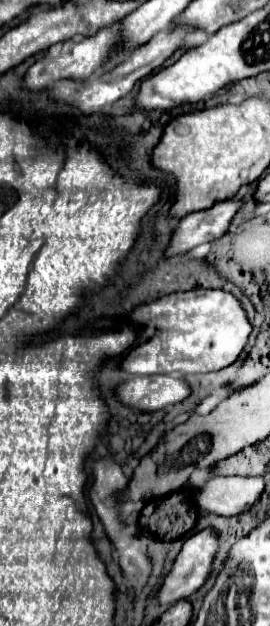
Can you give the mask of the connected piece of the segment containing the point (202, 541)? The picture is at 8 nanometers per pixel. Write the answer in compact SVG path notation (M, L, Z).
M202 530L190 536L184 542L172 570L164 576L156 592L158 604L172 606L174 602L184 600L194 590L198 590L212 568L216 550L218 550L218 536L214 530Z

